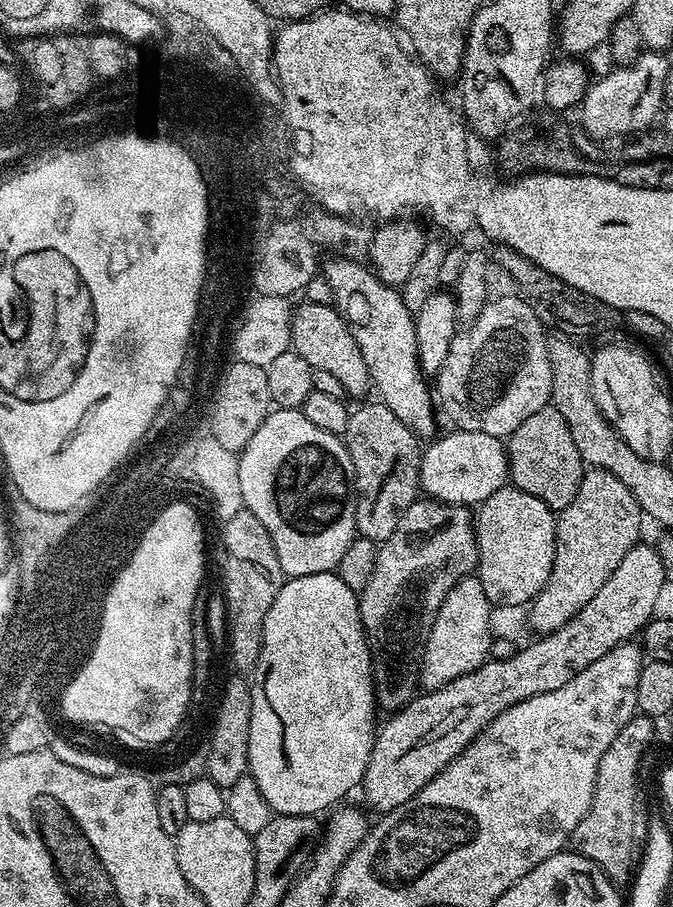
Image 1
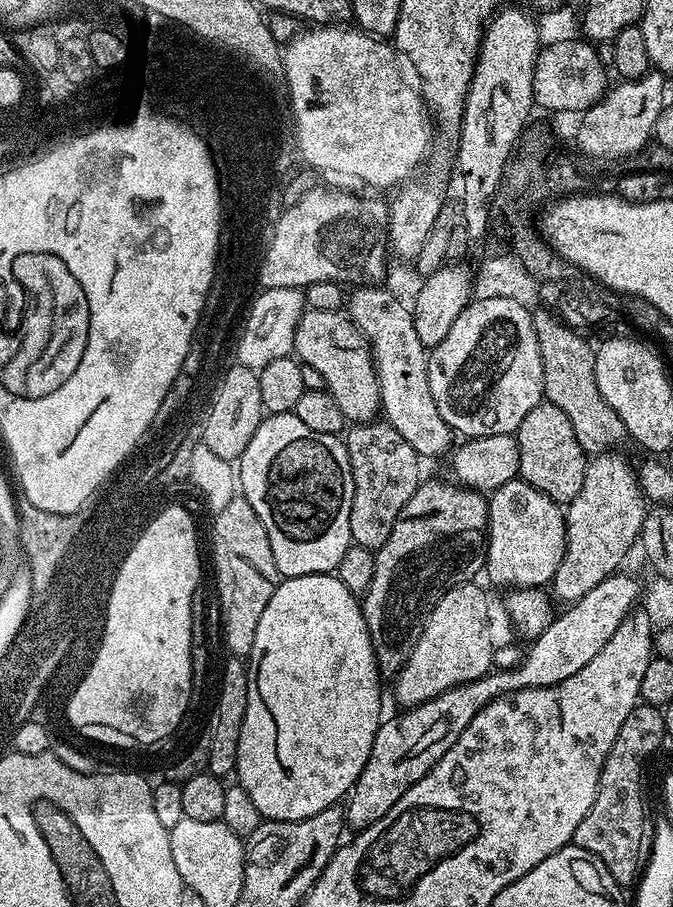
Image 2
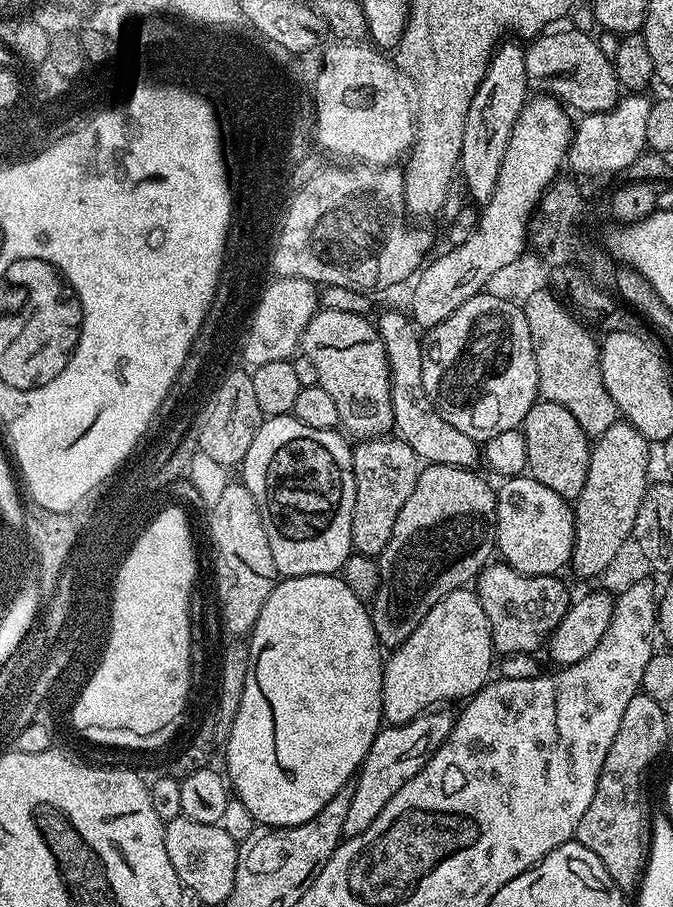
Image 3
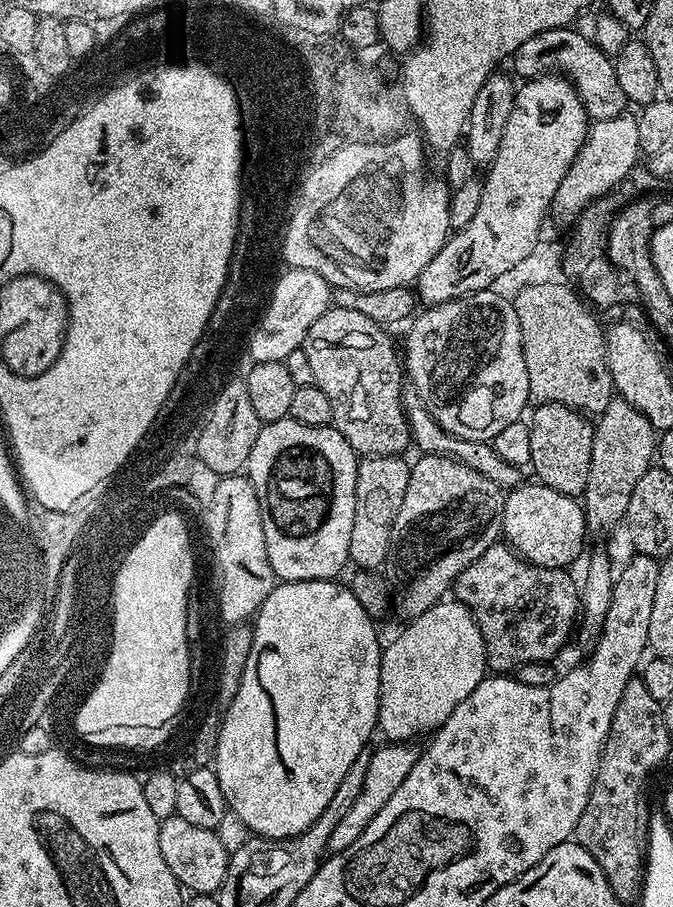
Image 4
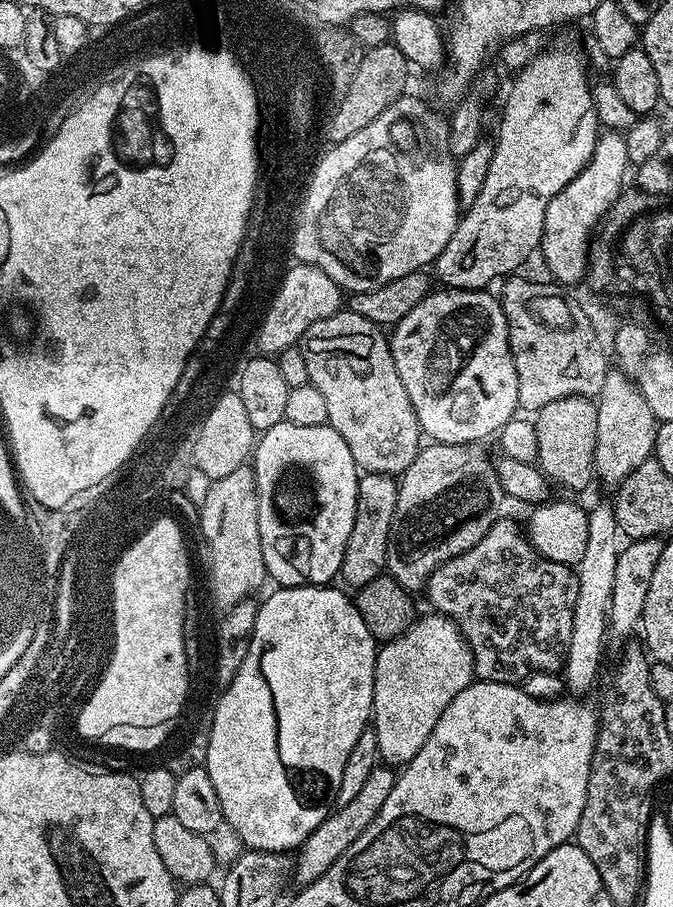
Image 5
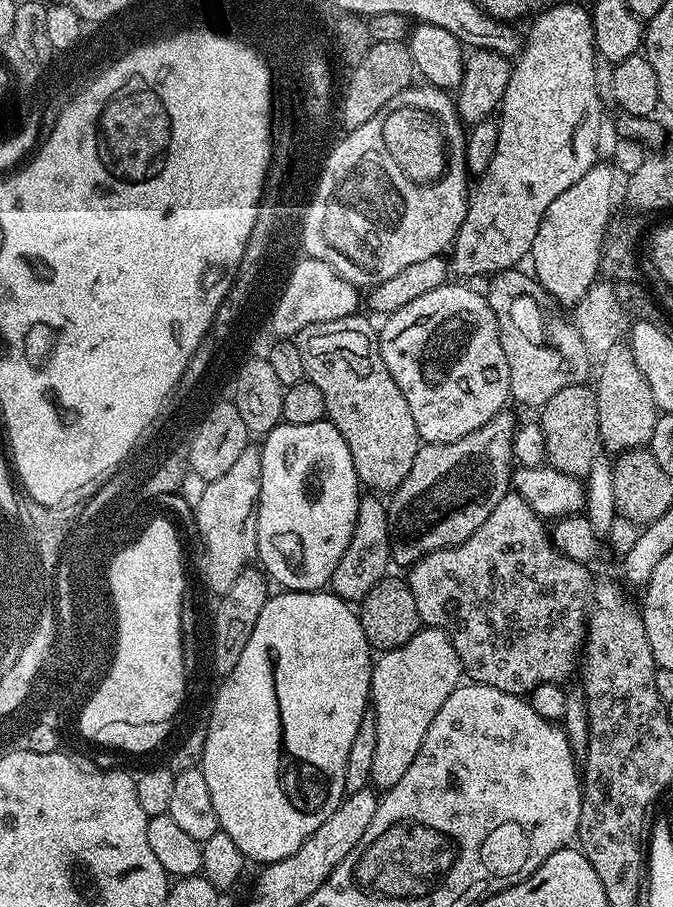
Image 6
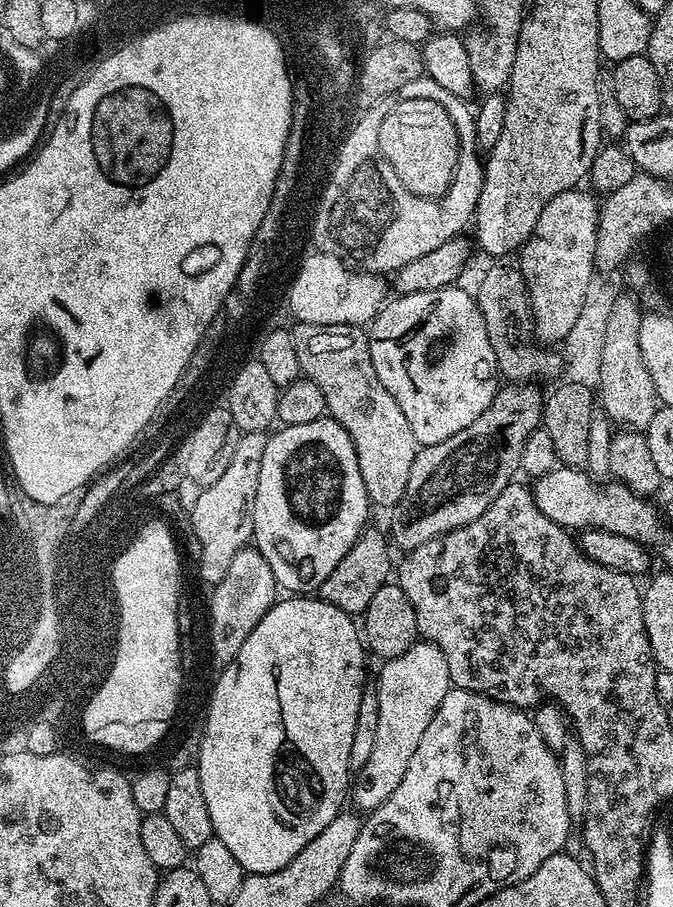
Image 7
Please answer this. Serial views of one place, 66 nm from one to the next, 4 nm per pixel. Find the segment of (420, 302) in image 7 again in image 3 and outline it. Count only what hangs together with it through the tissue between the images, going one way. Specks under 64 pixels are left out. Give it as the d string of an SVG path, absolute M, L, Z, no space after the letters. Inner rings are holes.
M487 291L462 302L450 318L430 329L422 344L420 365L422 386L428 401L436 407L438 414L442 414L442 418L446 418L446 422L450 422L450 426L454 426L454 430L462 430L462 434L477 442L520 428L530 406L538 399L538 366L534 362L534 346L524 309L515 300L494 297Z

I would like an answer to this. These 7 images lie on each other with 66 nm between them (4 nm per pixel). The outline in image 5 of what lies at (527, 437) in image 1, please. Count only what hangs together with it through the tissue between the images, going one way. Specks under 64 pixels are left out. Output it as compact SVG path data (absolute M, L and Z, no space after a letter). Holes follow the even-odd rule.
M567 396L557 398L555 402L546 402L534 414L536 433L538 434L538 465L544 477L553 485L560 488L569 488L569 493L579 494L585 487L593 483L596 475L594 466L594 450L598 442L598 410L595 399L586 396Z

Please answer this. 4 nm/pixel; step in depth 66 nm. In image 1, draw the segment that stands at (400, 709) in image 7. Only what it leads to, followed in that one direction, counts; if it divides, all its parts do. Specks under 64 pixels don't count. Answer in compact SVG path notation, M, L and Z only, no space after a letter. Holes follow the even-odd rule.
M479 575L462 577L450 594L446 594L434 618L434 626L424 647L424 658L420 662L420 684L425 689L446 686L454 682L454 678L462 678L462 674L470 674L485 664L494 639L492 612L494 605L486 598Z

